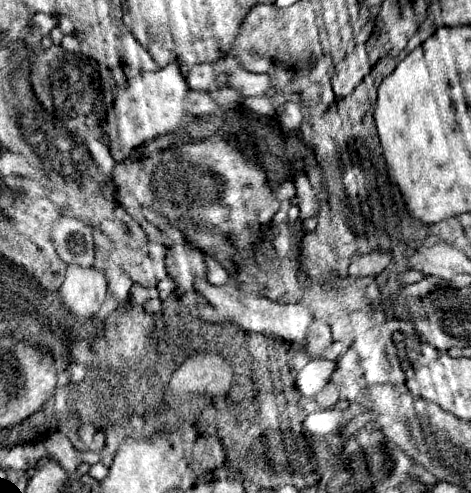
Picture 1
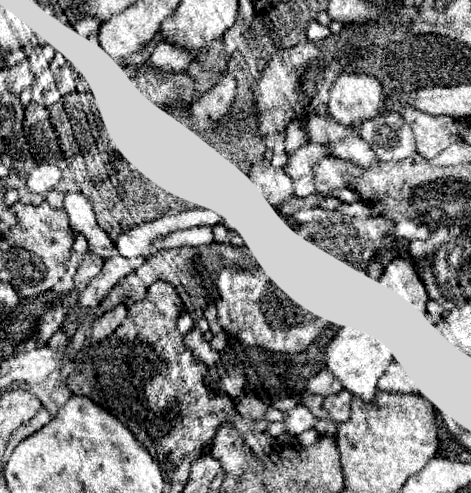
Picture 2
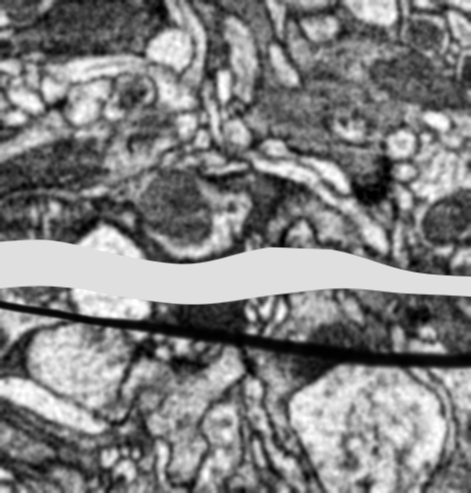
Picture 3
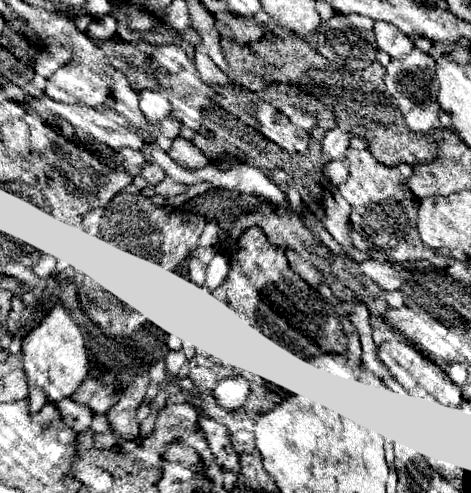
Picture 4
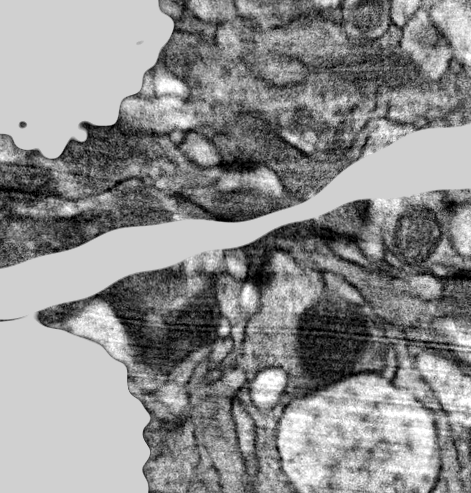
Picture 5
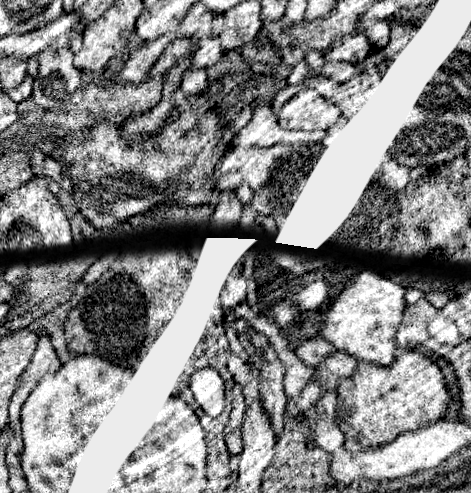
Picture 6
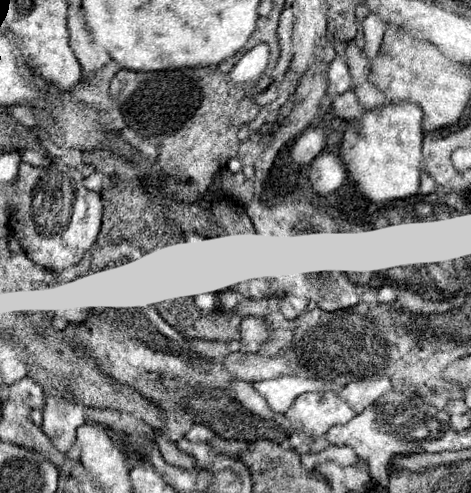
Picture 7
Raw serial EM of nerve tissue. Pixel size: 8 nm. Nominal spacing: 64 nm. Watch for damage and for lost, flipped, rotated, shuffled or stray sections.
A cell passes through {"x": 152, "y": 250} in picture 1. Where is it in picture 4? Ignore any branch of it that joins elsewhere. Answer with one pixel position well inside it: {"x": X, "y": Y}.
{"x": 154, "y": 175}

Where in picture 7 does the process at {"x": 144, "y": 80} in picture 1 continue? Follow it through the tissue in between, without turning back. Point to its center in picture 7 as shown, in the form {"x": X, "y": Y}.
{"x": 384, "y": 147}

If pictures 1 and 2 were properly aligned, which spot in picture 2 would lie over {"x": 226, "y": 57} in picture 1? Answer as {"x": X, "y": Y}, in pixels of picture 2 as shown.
{"x": 337, "y": 432}

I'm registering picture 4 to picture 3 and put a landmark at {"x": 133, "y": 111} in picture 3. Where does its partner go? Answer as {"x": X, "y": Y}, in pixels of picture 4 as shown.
{"x": 59, "y": 149}

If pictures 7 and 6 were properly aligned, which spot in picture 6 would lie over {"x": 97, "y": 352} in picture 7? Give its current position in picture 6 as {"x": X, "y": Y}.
{"x": 76, "y": 141}

